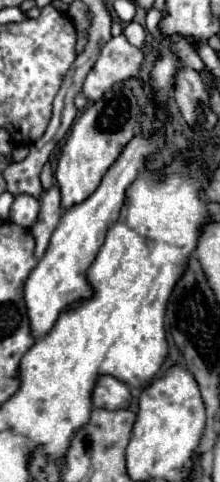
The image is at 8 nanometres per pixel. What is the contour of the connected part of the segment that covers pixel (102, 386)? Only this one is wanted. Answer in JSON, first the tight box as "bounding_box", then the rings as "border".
{"bounding_box":[93,375,129,411],"border":[[[103,375],[93,389],[93,405],[107,411],[129,407],[129,387],[111,375]]]}

